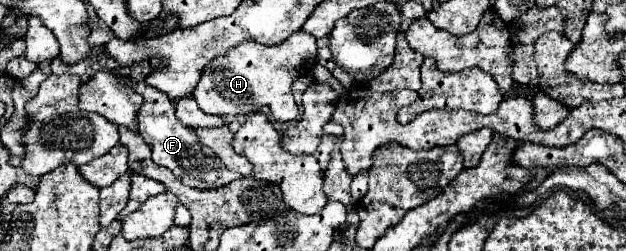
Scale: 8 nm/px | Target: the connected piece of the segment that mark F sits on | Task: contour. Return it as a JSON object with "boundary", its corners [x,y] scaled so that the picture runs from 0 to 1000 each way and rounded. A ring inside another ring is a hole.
{"boundary":[[[185,299],[185,307],[188,307],[192,339],[214,347],[214,363],[220,378],[227,378],[227,394],[230,394],[230,410],[220,442],[220,530],[233,562],[233,578],[240,578],[243,633],[249,657],[272,673],[294,737],[304,737],[313,753],[345,753],[345,745],[371,729],[374,713],[383,713],[380,689],[371,689],[355,657],[355,641],[348,633],[348,618],[335,586],[329,586],[316,562],[316,538],[310,514],[294,506],[281,474],[278,418],[265,386],[265,371],[259,371],[259,363],[252,363],[233,331],[208,323],[204,307],[192,307],[192,299]]]}

